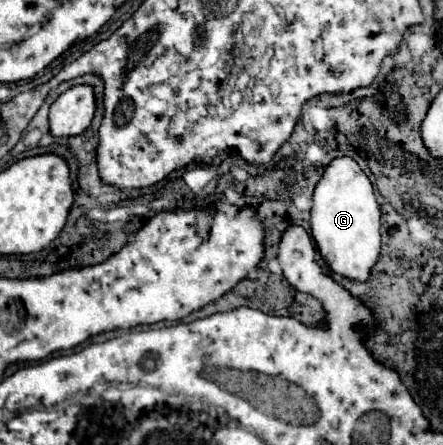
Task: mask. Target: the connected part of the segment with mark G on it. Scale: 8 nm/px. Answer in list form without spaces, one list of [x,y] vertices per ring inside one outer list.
[[[338,157],[326,167],[314,189],[310,229],[324,263],[334,273],[358,283],[368,281],[380,255],[380,207],[370,179],[354,159]]]

